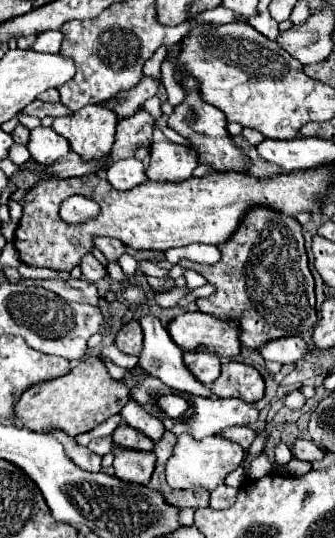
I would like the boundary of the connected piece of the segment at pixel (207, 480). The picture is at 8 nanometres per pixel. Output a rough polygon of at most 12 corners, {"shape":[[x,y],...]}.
{"shape":[[177,437],[171,489],[213,491],[243,461],[221,437]]}

